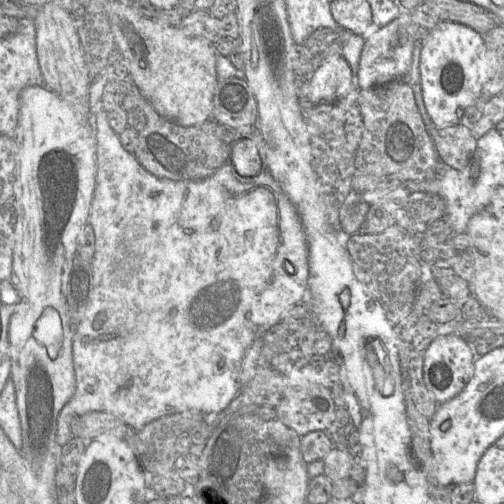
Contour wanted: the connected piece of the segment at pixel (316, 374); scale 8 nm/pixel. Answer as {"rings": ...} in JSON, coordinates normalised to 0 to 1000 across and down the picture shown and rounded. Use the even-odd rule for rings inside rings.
{"rings":[[[607,724],[565,746],[567,768],[554,804],[550,831],[595,867],[623,855],[647,855],[663,837],[665,804],[657,770],[645,762],[639,730]]]}

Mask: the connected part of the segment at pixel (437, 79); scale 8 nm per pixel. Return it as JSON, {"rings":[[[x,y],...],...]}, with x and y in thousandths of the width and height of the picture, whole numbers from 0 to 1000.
{"rings":[[[873,42],[853,60],[833,103],[833,159],[843,218],[869,252],[913,248],[960,173],[962,111],[956,69],[901,44]]]}

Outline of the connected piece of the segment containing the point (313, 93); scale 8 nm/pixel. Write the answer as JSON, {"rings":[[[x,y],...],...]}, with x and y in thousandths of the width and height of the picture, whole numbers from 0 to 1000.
{"rings":[[[663,109],[625,141],[611,196],[623,208],[669,204],[698,177],[698,141],[690,123],[679,109]]]}

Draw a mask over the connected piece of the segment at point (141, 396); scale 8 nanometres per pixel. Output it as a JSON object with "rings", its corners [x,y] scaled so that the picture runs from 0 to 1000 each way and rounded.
{"rings":[[[204,218],[204,220],[198,220],[198,222],[196,222],[196,224],[194,224],[194,228],[190,228],[190,284],[192,284],[192,345],[190,345],[190,375],[188,375],[188,381],[187,381],[187,393],[185,393],[185,401],[183,401],[183,411],[181,411],[181,421],[179,421],[179,442],[181,442],[181,446],[183,446],[183,448],[185,448],[185,452],[187,452],[187,460],[188,460],[188,478],[190,478],[190,486],[188,486],[188,504],[187,504],[187,512],[185,512],[185,518],[183,518],[183,528],[185,528],[185,575],[183,575],[183,583],[181,583],[181,591],[179,591],[179,595],[177,595],[177,597],[175,597],[175,603],[173,603],[173,607],[171,607],[171,611],[169,611],[169,613],[167,613],[167,615],[163,615],[163,617],[161,617],[161,619],[147,619],[147,623],[145,623],[145,629],[147,629],[147,671],[145,671],[145,704],[147,704],[147,728],[149,728],[149,746],[151,746],[151,770],[149,770],[149,778],[147,778],[147,782],[145,782],[145,786],[143,786],[143,788],[141,788],[141,790],[139,790],[139,792],[137,792],[137,796],[135,796],[135,798],[133,798],[133,800],[131,800],[131,802],[129,802],[129,804],[127,804],[127,808],[125,808],[125,810],[123,810],[123,813],[121,813],[121,815],[119,815],[119,819],[117,819],[117,825],[115,825],[115,843],[113,843],[113,861],[111,861],[111,875],[113,875],[113,879],[115,879],[115,881],[117,881],[117,883],[119,883],[119,885],[127,885],[127,883],[129,883],[129,881],[133,881],[133,879],[135,879],[135,877],[137,877],[137,875],[139,875],[139,873],[141,873],[141,871],[143,871],[143,867],[145,867],[145,863],[143,863],[143,857],[141,857],[141,837],[143,837],[143,833],[145,833],[145,831],[147,831],[147,829],[149,829],[149,827],[155,827],[155,825],[161,825],[161,823],[165,823],[165,821],[169,821],[169,819],[175,819],[175,817],[181,817],[181,815],[208,815],[208,817],[216,817],[216,819],[220,819],[220,821],[224,821],[224,823],[228,823],[228,825],[230,825],[230,827],[234,827],[234,829],[236,829],[236,831],[240,831],[240,833],[242,833],[242,835],[244,835],[244,837],[246,837],[246,839],[248,839],[248,841],[250,841],[250,843],[254,843],[254,845],[256,845],[256,847],[260,847],[260,849],[262,849],[262,851],[264,851],[264,853],[280,853],[280,851],[282,851],[282,849],[284,849],[284,847],[286,847],[286,845],[288,845],[288,843],[290,843],[290,841],[294,841],[294,839],[298,839],[298,837],[302,837],[302,835],[308,835],[308,833],[310,833],[310,831],[315,831],[315,829],[319,829],[319,827],[325,827],[325,825],[333,825],[333,823],[339,823],[339,821],[345,821],[345,819],[361,819],[361,817],[397,817],[397,819],[401,819],[401,821],[405,821],[405,823],[435,823],[435,821],[437,821],[437,819],[438,819],[438,817],[442,817],[442,815],[444,815],[444,813],[446,813],[446,812],[448,812],[448,810],[450,810],[450,808],[452,808],[452,806],[454,806],[454,804],[456,804],[456,800],[458,800],[458,798],[460,798],[460,796],[462,796],[462,794],[464,794],[464,792],[466,792],[466,788],[468,788],[468,786],[470,786],[470,784],[472,784],[472,782],[474,782],[474,780],[476,780],[476,778],[478,778],[478,776],[480,776],[480,774],[482,774],[482,772],[484,772],[484,770],[486,770],[486,768],[488,768],[488,766],[490,766],[490,762],[492,762],[492,760],[494,760],[494,758],[496,758],[496,754],[498,754],[498,752],[500,752],[500,750],[502,750],[502,746],[504,746],[504,742],[506,742],[506,738],[508,738],[508,734],[510,734],[510,730],[512,730],[512,728],[514,728],[514,726],[516,726],[516,724],[518,724],[518,718],[520,718],[520,688],[522,688],[522,675],[524,675],[524,667],[526,667],[526,663],[528,663],[528,659],[530,659],[530,657],[532,657],[532,655],[534,655],[534,653],[536,653],[536,651],[538,651],[538,649],[540,649],[540,647],[542,647],[542,645],[546,645],[546,643],[550,643],[550,641],[554,641],[554,639],[558,639],[558,635],[560,635],[560,629],[562,629],[562,625],[563,625],[563,621],[565,621],[565,619],[567,619],[567,617],[569,617],[569,615],[571,615],[571,613],[575,613],[575,611],[577,611],[577,609],[579,609],[579,607],[583,607],[583,605],[587,605],[587,603],[591,603],[591,601],[599,601],[599,599],[601,599],[601,597],[607,597],[607,595],[609,595],[609,589],[611,589],[611,554],[613,554],[613,500],[611,500],[611,486],[609,486],[609,476],[607,476],[607,468],[605,468],[605,462],[603,462],[603,454],[601,454],[601,448],[599,448],[599,442],[597,442],[597,435],[595,435],[595,429],[593,429],[593,425],[591,425],[591,421],[589,421],[589,415],[587,415],[587,413],[585,413],[585,409],[583,409],[583,407],[581,407],[581,403],[579,403],[579,401],[577,401],[577,399],[575,399],[575,395],[573,395],[573,393],[571,393],[571,389],[569,389],[569,387],[567,387],[567,383],[565,383],[565,381],[563,381],[563,379],[562,379],[562,375],[560,375],[560,371],[558,371],[558,369],[556,369],[556,365],[554,365],[554,363],[552,363],[552,361],[550,361],[550,359],[548,359],[548,357],[546,357],[546,355],[544,355],[544,351],[542,351],[542,349],[540,349],[540,345],[538,345],[538,343],[536,343],[536,341],[534,341],[534,339],[532,339],[532,337],[530,337],[530,335],[526,335],[526,337],[522,337],[522,339],[518,339],[518,341],[516,341],[516,343],[514,343],[514,345],[512,345],[512,347],[510,347],[510,349],[506,349],[506,351],[500,351],[500,353],[486,353],[486,351],[482,351],[482,349],[478,349],[478,351],[480,351],[480,353],[482,353],[482,355],[486,355],[486,357],[490,357],[490,359],[488,359],[488,361],[478,361],[478,359],[474,359],[474,357],[472,357],[472,355],[470,355],[470,349],[468,349],[468,343],[470,343],[470,341],[468,341],[468,337],[466,337],[466,333],[464,333],[464,329],[462,329],[462,327],[460,327],[460,321],[458,321],[458,319],[456,319],[456,323],[450,323],[450,321],[448,321],[448,323],[446,323],[446,325],[444,325],[444,327],[442,327],[442,329],[438,329],[438,331],[437,331],[437,333],[435,333],[435,335],[433,335],[433,337],[431,337],[431,339],[429,339],[429,341],[427,341],[427,343],[425,343],[425,345],[423,345],[423,347],[419,347],[419,349],[417,349],[417,351],[413,351],[413,353],[409,353],[409,355],[405,355],[405,357],[397,357],[397,359],[339,359],[339,357],[325,357],[325,355],[317,355],[317,353],[313,353],[313,351],[310,351],[310,349],[308,349],[308,347],[304,347],[304,345],[300,345],[300,343],[298,343],[298,341],[294,341],[294,339],[292,339],[292,337],[290,337],[290,335],[286,335],[286,333],[284,333],[284,331],[282,331],[282,329],[280,329],[280,325],[278,325],[278,323],[276,323],[276,321],[274,321],[274,319],[272,319],[272,315],[270,315],[270,313],[268,313],[268,312],[266,312],[266,308],[264,308],[264,306],[260,306],[260,304],[256,304],[256,302],[252,302],[252,300],[250,300],[250,298],[248,298],[248,296],[246,296],[246,294],[244,294],[244,292],[242,292],[242,288],[240,288],[240,284],[238,284],[238,278],[236,278],[236,270],[234,270],[234,268],[232,268],[232,266],[230,266],[230,264],[228,264],[228,262],[226,262],[226,260],[224,260],[224,258],[222,258],[222,256],[220,256],[220,252],[218,252],[218,250],[216,250],[216,244],[214,244],[214,234],[212,234],[212,222],[208,222],[208,220],[206,220],[206,218]]]}

